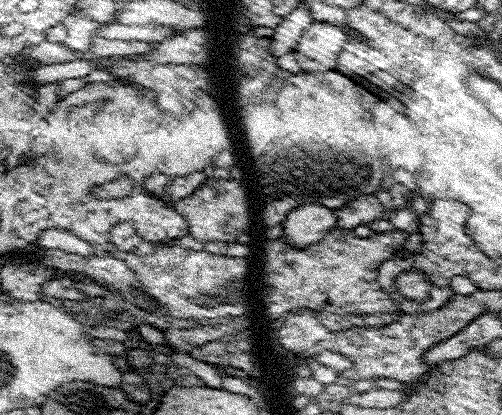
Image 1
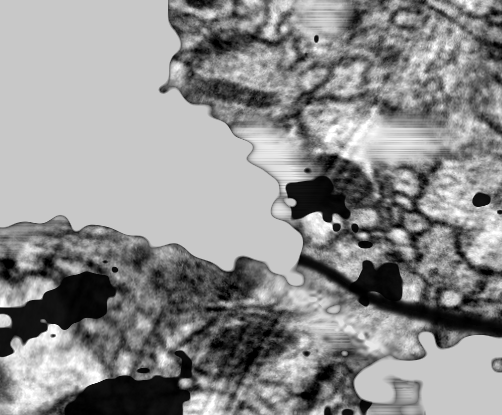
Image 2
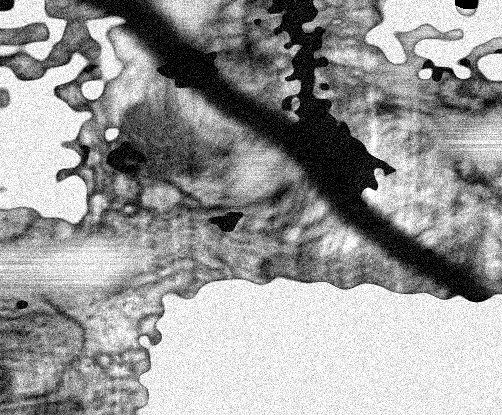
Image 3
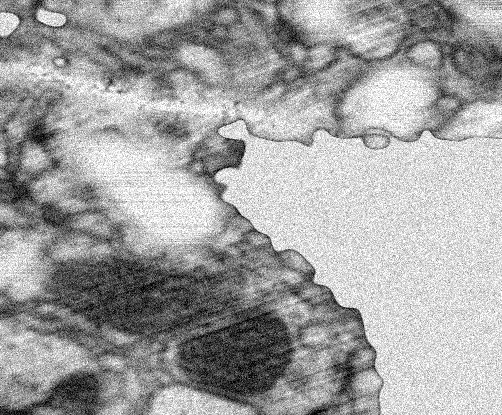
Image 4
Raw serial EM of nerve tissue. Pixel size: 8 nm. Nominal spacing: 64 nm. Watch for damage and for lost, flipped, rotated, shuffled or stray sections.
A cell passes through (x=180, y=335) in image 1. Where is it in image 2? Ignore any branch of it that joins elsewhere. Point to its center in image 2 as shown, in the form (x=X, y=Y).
(x=179, y=335)

